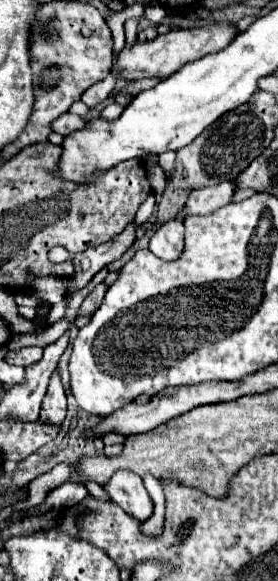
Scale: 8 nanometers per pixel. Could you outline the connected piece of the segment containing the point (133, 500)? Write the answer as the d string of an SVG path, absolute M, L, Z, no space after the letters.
M117 470L105 488L109 498L137 520L147 520L153 514L153 502L141 482L141 476L129 470Z

